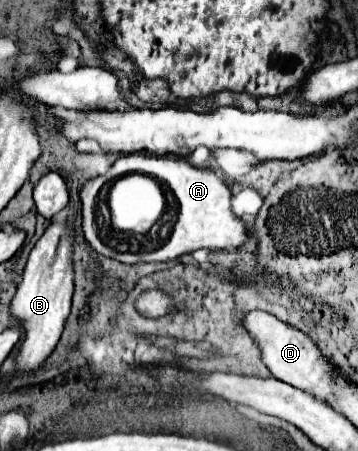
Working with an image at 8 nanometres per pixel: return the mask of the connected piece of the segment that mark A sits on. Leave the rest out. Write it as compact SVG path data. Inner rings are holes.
M125 154L117 160L105 176L97 176L89 180L81 188L81 204L83 204L83 234L87 242L103 256L115 258L125 264L137 262L155 262L155 260L177 260L183 254L191 254L193 250L207 248L207 250L237 250L241 248L249 234L245 222L231 210L231 188L225 180L215 174L211 168L195 168L183 158L167 158L167 156L153 156L153 154ZM129 172L145 172L155 180L161 180L173 196L175 208L173 214L161 216L157 224L145 236L133 236L133 232L113 230L109 224L107 214L99 214L97 208L97 194L105 182L111 180L111 174L129 174ZM141 256L141 260L139 260Z

